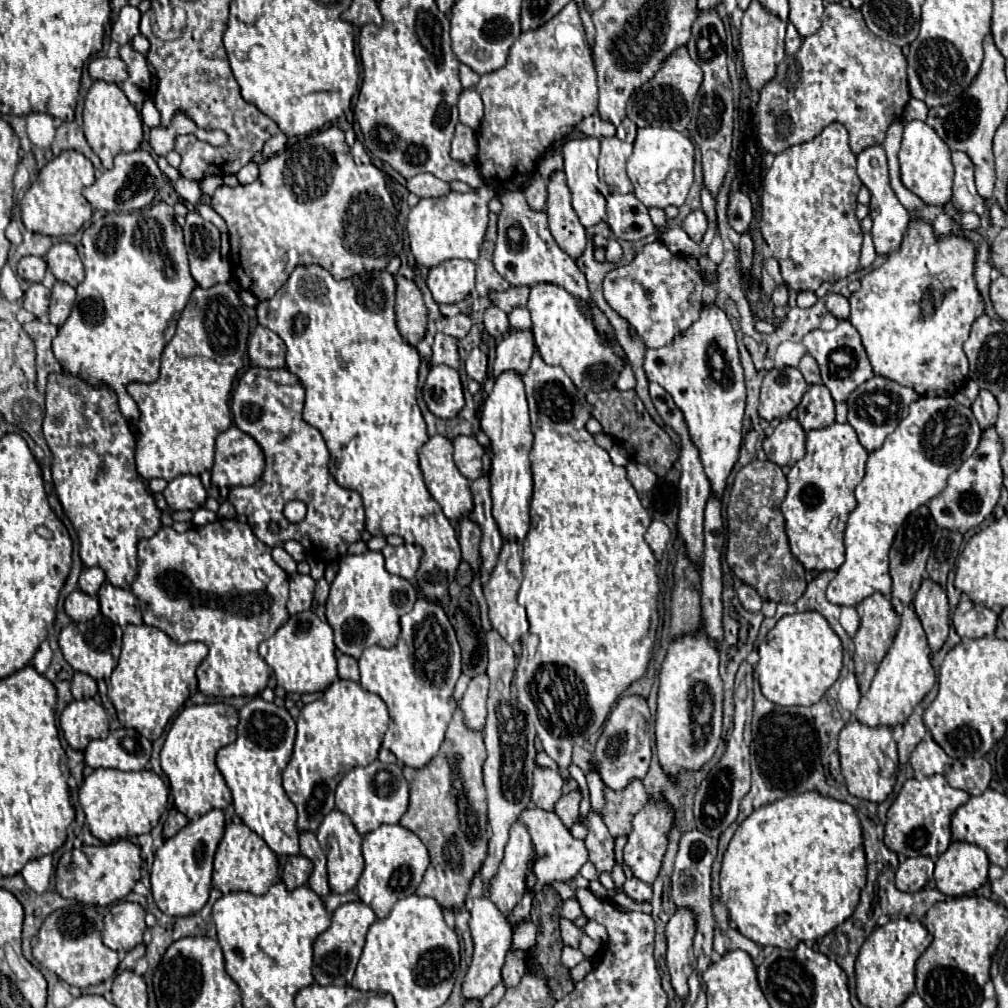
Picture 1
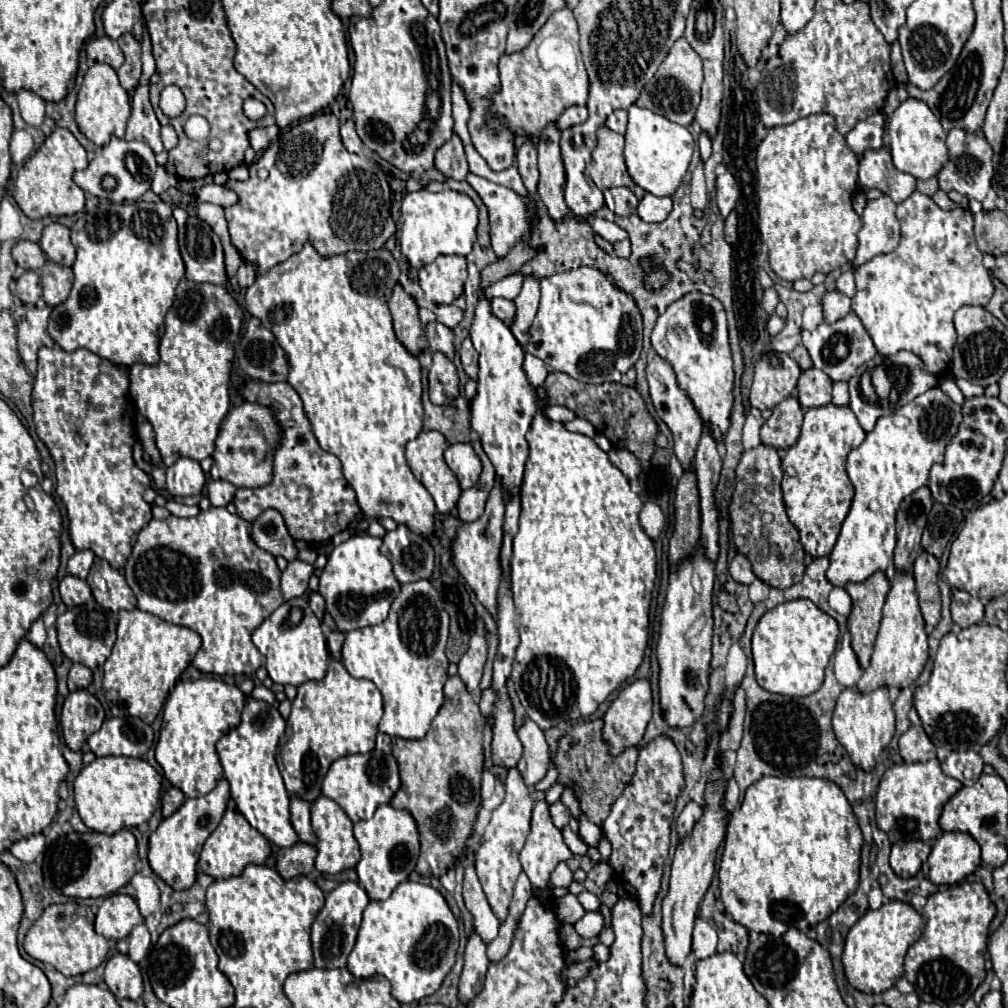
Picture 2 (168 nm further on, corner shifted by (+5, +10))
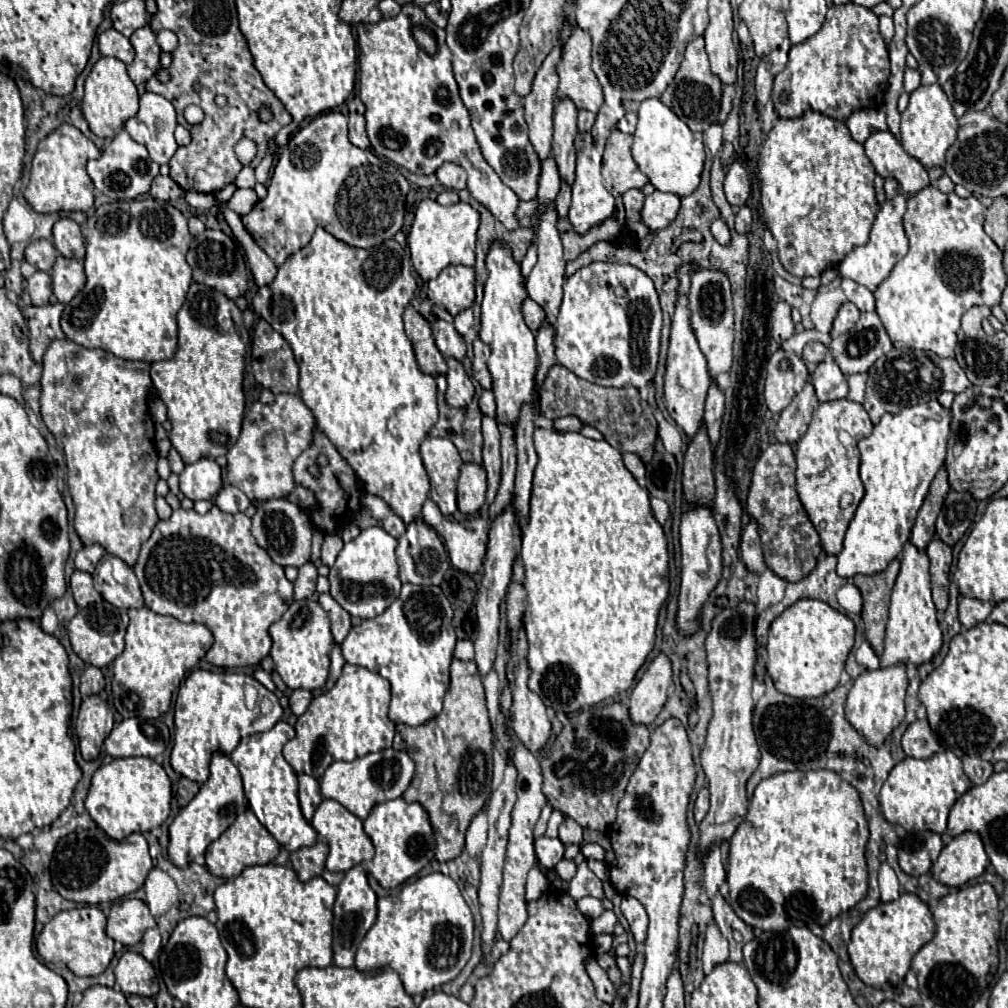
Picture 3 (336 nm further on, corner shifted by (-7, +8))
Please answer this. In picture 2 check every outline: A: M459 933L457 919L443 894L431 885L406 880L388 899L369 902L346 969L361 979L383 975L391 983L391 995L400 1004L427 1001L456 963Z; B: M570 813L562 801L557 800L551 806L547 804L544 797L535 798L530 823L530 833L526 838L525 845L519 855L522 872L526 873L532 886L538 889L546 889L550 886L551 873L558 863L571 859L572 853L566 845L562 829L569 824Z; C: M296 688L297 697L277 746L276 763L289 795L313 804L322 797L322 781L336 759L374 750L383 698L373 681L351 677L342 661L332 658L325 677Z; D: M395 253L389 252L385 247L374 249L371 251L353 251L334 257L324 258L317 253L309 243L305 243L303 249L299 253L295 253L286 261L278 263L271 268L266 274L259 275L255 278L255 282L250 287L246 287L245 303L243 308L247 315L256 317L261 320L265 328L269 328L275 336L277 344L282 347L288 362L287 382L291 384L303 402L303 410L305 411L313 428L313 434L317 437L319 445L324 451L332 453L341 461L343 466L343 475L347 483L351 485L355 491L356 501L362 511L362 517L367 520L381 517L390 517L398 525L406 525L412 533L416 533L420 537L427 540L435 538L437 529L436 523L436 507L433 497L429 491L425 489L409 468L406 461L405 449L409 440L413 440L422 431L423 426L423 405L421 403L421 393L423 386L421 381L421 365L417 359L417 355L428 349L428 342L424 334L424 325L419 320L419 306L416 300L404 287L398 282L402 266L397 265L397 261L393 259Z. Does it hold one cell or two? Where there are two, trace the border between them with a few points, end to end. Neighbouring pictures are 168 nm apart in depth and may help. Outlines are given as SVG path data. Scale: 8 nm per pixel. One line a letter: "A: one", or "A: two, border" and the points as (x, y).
A: one
B: two, border (550, 806), (549, 816), (552, 822), (561, 829)
C: one
D: two, border (398, 282), (387, 299), (387, 308), (391, 315), (391, 323), (396, 338), (416, 356)

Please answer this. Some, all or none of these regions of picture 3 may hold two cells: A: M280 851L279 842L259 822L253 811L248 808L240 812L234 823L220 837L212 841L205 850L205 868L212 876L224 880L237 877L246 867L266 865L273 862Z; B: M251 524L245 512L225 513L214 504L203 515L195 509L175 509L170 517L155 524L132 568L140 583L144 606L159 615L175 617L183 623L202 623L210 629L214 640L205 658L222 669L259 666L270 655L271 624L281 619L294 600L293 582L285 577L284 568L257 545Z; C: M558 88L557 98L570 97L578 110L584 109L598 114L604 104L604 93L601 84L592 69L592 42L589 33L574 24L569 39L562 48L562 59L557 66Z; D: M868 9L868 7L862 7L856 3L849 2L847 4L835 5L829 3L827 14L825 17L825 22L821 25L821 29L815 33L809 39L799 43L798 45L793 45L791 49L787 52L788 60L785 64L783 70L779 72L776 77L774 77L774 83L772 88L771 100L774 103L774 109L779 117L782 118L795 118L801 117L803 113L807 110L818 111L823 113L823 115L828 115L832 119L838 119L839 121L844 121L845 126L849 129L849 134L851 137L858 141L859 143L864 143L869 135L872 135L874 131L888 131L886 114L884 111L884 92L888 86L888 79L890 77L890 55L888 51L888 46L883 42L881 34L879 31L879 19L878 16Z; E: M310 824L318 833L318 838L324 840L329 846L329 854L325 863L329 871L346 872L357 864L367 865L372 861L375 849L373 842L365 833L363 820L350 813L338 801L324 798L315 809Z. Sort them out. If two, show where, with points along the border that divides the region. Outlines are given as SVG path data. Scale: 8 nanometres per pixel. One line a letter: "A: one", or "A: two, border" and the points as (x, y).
A: one
B: one
C: one
D: two, border (882, 107), (857, 108), (843, 120)
E: one

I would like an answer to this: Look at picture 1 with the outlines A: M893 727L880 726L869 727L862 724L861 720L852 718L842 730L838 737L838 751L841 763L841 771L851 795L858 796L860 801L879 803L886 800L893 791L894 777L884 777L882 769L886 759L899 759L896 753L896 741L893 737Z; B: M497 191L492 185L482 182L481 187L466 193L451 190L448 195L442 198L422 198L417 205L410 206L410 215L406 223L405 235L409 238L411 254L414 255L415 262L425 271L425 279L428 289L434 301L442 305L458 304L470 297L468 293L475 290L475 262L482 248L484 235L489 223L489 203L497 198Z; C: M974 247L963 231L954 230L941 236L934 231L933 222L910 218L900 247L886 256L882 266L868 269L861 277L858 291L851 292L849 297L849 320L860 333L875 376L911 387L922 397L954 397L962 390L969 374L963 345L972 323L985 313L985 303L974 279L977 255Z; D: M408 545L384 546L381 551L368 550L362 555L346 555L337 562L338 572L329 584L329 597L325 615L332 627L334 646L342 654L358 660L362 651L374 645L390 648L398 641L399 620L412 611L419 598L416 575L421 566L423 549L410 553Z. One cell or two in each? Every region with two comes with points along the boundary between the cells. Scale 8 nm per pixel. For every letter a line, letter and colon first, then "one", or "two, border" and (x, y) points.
A: one
B: two, border (474, 262), (466, 258), (449, 258), (426, 270)
C: one
D: two, border (381, 551), (384, 567), (393, 574), (405, 578), (415, 587)

